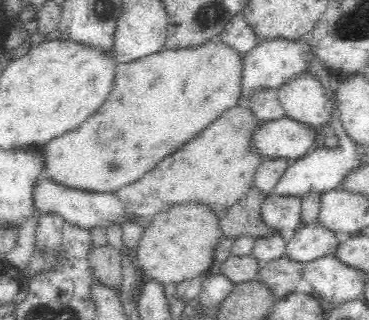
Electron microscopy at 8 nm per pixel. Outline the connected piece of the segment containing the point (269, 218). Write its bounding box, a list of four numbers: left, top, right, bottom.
[260,194,302,230]

